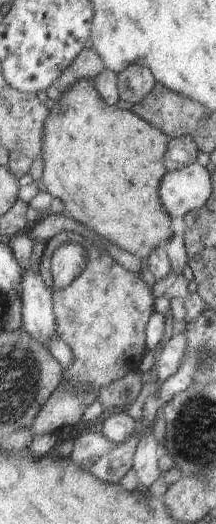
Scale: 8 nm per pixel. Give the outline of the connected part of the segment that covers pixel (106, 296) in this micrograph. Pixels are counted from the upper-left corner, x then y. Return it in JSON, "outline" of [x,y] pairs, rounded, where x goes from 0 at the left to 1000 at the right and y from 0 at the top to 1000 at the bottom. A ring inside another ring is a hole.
{"outline":[[[287,441],[269,443],[269,447],[255,447],[250,450],[236,450],[213,462],[208,462],[208,479],[194,481],[190,489],[190,502],[176,504],[171,517],[190,523],[190,529],[199,531],[199,536],[213,540],[213,546],[231,550],[236,563],[245,569],[245,601],[255,607],[255,637],[324,664],[338,679],[338,689],[306,700],[287,704],[287,725],[269,731],[269,737],[250,740],[250,744],[231,750],[231,756],[222,758],[222,763],[208,763],[208,769],[185,777],[185,782],[176,784],[176,790],[157,796],[157,802],[144,809],[144,823],[153,824],[157,832],[171,834],[181,830],[222,828],[222,826],[250,826],[269,824],[278,819],[287,819],[296,813],[343,811],[361,803],[370,803],[370,794],[380,794],[380,786],[389,786],[389,781],[435,763],[449,763],[454,756],[454,740],[472,735],[509,733],[509,729],[528,729],[528,725],[546,725],[546,721],[565,721],[583,710],[597,706],[620,706],[634,702],[634,698],[648,695],[657,687],[657,679],[667,679],[667,674],[681,670],[676,658],[671,658],[671,622],[685,615],[690,603],[722,592],[704,584],[704,555],[690,540],[690,532],[671,525],[653,525],[648,521],[616,521],[611,517],[593,517],[565,510],[565,506],[551,506],[532,496],[523,496],[500,483],[468,475],[454,468],[440,468],[421,458],[407,458],[394,450],[380,450],[375,447],[361,447],[356,443],[333,441]],[[292,462],[347,462],[370,466],[380,473],[398,479],[403,485],[403,498],[394,504],[394,510],[380,513],[380,519],[333,534],[333,542],[315,542],[306,550],[250,550],[245,548],[245,531],[236,525],[231,515],[231,494],[241,489],[241,483],[250,481],[250,475],[264,469],[278,469]],[[380,735],[412,737],[407,744],[398,748],[384,748]]]}

